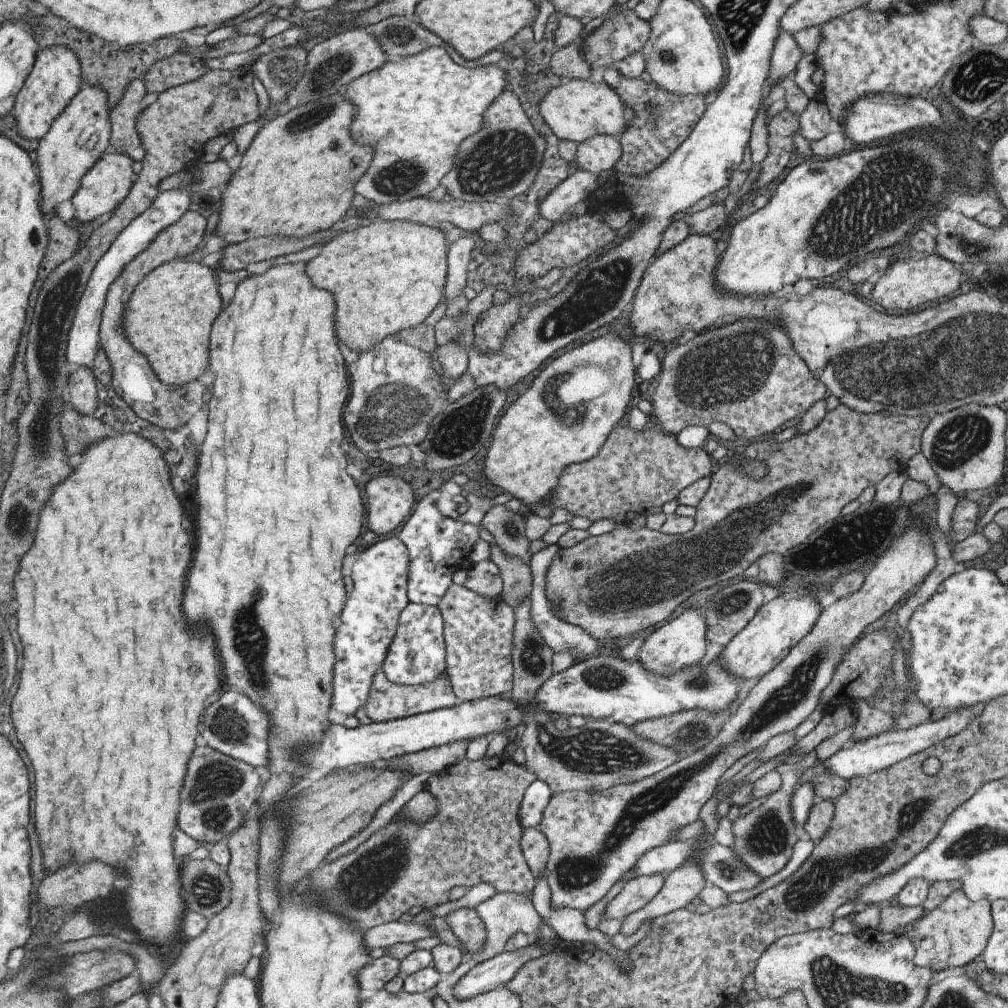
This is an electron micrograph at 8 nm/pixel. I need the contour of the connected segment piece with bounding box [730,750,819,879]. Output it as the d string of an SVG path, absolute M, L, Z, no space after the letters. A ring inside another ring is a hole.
M814 750L807 753L800 762L794 762L794 764L782 763L776 769L781 778L781 788L768 796L766 802L759 808L744 809L738 820L732 824L735 842L730 848L753 872L756 872L756 875L762 876L764 879L782 871L782 868L791 858L794 844L802 835L801 830L792 821L790 802L792 794L800 786L800 780L803 778L804 772L809 771L810 767L817 762L819 760Z

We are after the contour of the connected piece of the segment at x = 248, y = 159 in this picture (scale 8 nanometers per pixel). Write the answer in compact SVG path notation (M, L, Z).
M340 90L266 121L255 132L242 163L234 172L227 188L221 190L218 224L213 235L234 244L277 235L306 237L314 232L330 229L342 220L352 206L357 181L368 171L375 156L372 145L361 145L351 136L351 124L356 112L356 106Z

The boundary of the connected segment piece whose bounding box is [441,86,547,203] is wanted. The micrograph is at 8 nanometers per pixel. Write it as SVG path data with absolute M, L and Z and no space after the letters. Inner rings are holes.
M508 86L485 113L483 128L460 144L453 168L443 177L441 186L455 200L510 203L532 187L543 166L546 146Z

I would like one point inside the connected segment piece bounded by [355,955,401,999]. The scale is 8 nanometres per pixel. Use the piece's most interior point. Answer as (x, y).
(373, 977)

